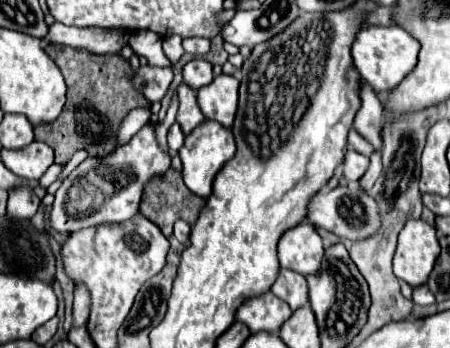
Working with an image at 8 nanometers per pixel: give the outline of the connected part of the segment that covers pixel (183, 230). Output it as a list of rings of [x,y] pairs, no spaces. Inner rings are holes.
[[[175,221],[175,237],[183,243],[183,245],[189,245],[189,231],[191,231],[191,227],[189,227],[189,223],[185,223],[185,221]]]

